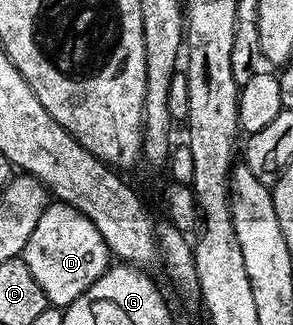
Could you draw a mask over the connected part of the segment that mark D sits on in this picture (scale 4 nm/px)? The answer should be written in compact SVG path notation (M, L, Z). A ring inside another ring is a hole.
M63 203L45 205L34 231L30 231L30 239L26 239L22 256L52 307L74 303L110 268L110 254L98 227L73 205Z

